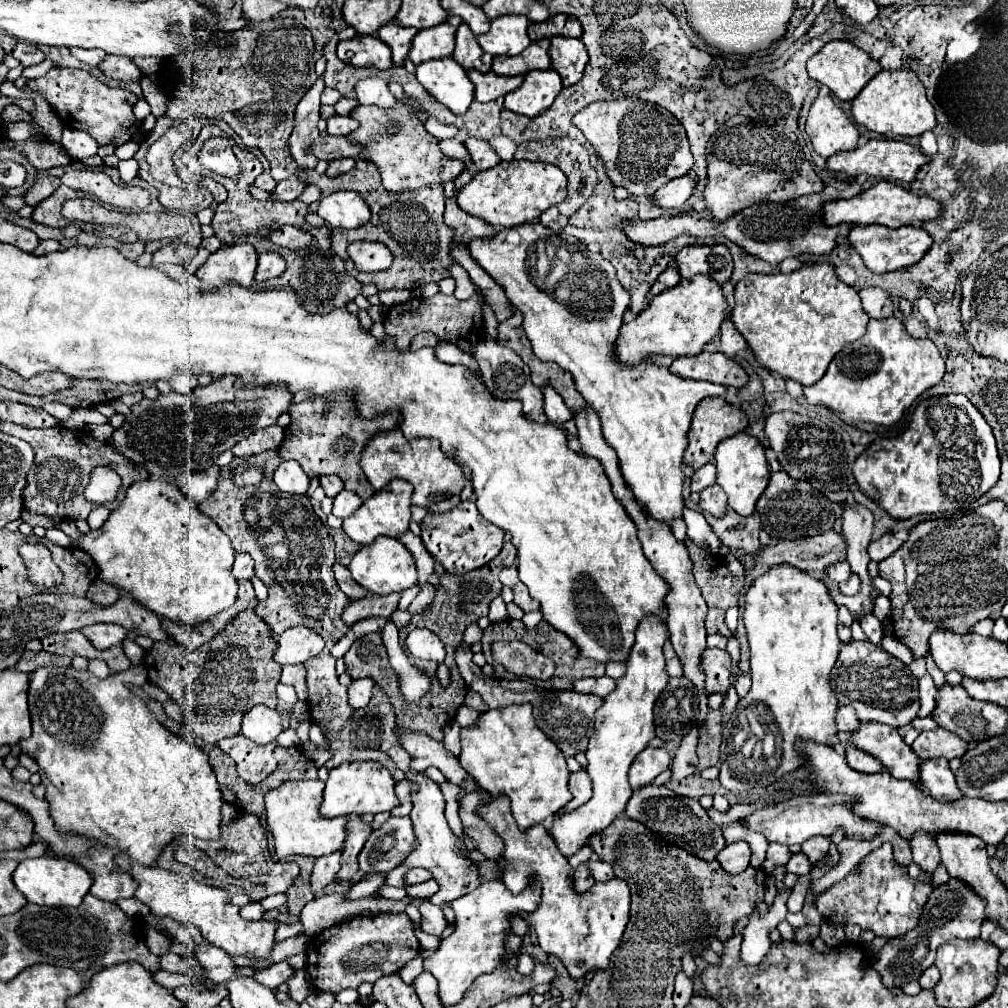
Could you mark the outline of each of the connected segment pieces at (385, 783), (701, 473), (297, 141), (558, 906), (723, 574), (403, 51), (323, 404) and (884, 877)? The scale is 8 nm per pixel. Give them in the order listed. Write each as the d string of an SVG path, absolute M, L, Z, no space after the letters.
M352 762L330 770L320 810L324 818L336 818L350 814L390 812L394 806L398 806L398 798L394 794L394 778L390 772L380 762Z
M708 462L706 466L702 466L700 470L694 472L690 490L692 492L702 492L706 486L712 486L714 482L716 482L716 464L714 462Z
M318 80L296 106L296 124L290 136L290 152L300 168L314 168L318 164L318 158L310 152L310 146L320 136L317 125L320 120L322 90L324 82Z
M478 788L478 794L484 794L490 804L480 806L476 812L496 830L496 834L500 834L506 844L506 850L502 854L502 882L514 894L522 892L528 880L532 880L534 876L538 876L542 882L542 904L536 912L526 916L526 922L536 930L540 948L560 958L570 978L574 980L584 978L592 970L606 970L610 964L610 956L618 948L624 928L628 924L628 884L624 880L614 878L612 882L596 882L586 894L576 894L572 886L574 868L568 864L566 858L562 858L562 854L558 854L558 848L554 846L548 830L538 824L528 828L526 832L520 832L514 818L510 816L506 796L490 798L482 788Z
M688 536L684 540L686 548L690 550L690 558L694 562L694 576L696 576L696 584L702 590L702 596L708 604L708 616L706 616L706 630L708 634L722 634L726 638L734 638L734 632L728 630L726 622L724 622L724 614L730 606L736 606L738 602L738 594L744 588L744 578L736 578L730 570L728 570L728 562L724 556L720 554L708 554L704 552L700 546L696 546Z
M388 22L384 24L380 30L378 30L378 36L382 42L386 42L392 50L392 60L394 60L394 66L402 66L404 64L404 58L408 56L408 50L410 50L410 42L412 38L416 36L418 30L410 30L410 28L404 28L404 26L398 26L396 22Z
M340 394L340 398L308 398L300 404L292 404L288 410L290 414L290 424L284 430L284 442L280 446L280 456L284 460L296 460L302 470L314 478L322 474L338 474L346 486L346 490L356 492L362 500L368 500L374 494L374 488L366 480L364 472L360 470L360 454L370 440L380 428L390 430L394 424L400 420L398 412L384 412L376 420L364 420L352 398L346 394Z
M882 844L878 850L870 852L860 862L860 874L852 870L844 880L830 886L824 894L818 896L818 912L834 924L858 924L862 930L872 930L882 938L900 938L906 932L914 930L922 908L930 898L932 886L926 882L912 880L908 870L902 866L894 866L894 858L890 854L890 844Z

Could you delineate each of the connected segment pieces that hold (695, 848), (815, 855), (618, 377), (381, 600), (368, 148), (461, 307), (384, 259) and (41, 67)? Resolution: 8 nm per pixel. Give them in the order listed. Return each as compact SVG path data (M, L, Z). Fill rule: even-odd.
M650 784L650 786L644 786L644 788L636 790L632 794L632 798L628 800L626 816L650 826L650 830L662 834L668 842L688 850L690 854L694 854L694 856L698 856L702 860L714 860L716 854L726 846L726 840L722 836L722 828L716 826L710 820L710 816L698 804L698 800L678 796L666 786Z
M813 836L801 846L802 852L808 857L811 864L815 864L828 853L830 841L823 836Z
M540 222L520 224L516 228L496 232L490 242L472 242L470 254L474 254L474 260L506 290L510 302L524 314L524 330L528 340L532 342L534 356L540 360L552 360L574 376L576 390L586 402L590 402L590 406L594 406L602 422L602 434L606 442L616 450L624 480L632 488L638 502L642 502L646 512L656 520L664 520L670 524L672 518L680 518L684 508L684 474L680 466L682 454L688 446L686 434L692 422L694 408L706 396L726 396L726 388L710 382L674 376L668 368L660 368L648 360L642 360L638 366L622 366L622 362L614 354L614 344L622 326L622 316L630 304L630 294L616 278L614 266L600 254L592 254L582 242L574 240L572 236L564 238L550 228L544 228ZM538 240L540 250L532 250Z
M368 594L368 596L362 598L362 600L350 602L350 606L348 606L348 608L344 610L344 614L342 614L342 620L344 620L348 626L352 626L352 624L356 624L358 620L372 618L372 616L390 618L392 612L396 612L396 608L398 608L398 600L400 600L400 594L388 594L388 596Z
M398 104L390 110L378 110L376 106L356 106L350 116L360 122L360 128L350 134L350 140L356 140L364 146L364 158L378 166L382 184L390 192L398 192L402 188L416 190L418 186L456 180L464 170L462 160L454 160L442 154L438 148L440 140L426 132L424 122L406 104Z
M440 292L432 298L412 298L408 302L396 304L388 310L388 314L384 318L384 328L386 328L386 334L394 338L394 344L400 350L406 350L416 334L432 332L438 340L452 342L462 352L472 354L474 346L486 336L482 306L480 306L480 296L478 294L474 294L468 300L456 300L454 296L446 296L446 294L440 294Z
M354 242L348 254L360 272L380 272L392 264L390 250L380 242Z
M44 60L44 62L36 64L36 66L24 68L24 76L26 76L26 78L40 78L40 76L44 76L52 66L54 66L54 64L52 64L50 60Z

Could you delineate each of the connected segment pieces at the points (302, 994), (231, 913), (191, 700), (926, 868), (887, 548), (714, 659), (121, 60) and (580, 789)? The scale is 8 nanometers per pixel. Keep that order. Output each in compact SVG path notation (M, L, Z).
M302 970L296 972L296 976L294 976L292 982L288 984L288 988L290 988L292 1000L296 1000L298 1004L304 1002L306 996L312 992L312 984L310 984L310 980L306 978L306 972L302 972Z
M120 854L116 858L116 862L120 868L132 872L132 876L138 882L136 898L142 900L146 906L150 906L150 910L154 914L170 916L178 922L190 922L190 924L198 926L202 936L210 944L222 948L230 956L246 956L250 960L266 960L272 954L274 932L278 928L278 922L276 920L256 920L256 922L244 920L238 914L240 908L228 904L226 890L206 886L198 878L180 876L176 872L168 872L168 870L162 870L158 866L142 866L142 864L126 858L124 854Z
M244 610L238 614L234 622L230 622L220 634L216 634L208 644L198 648L196 652L186 650L180 644L170 646L168 642L156 642L144 656L144 664L148 670L148 680L156 686L162 686L168 696L180 704L186 726L200 736L204 742L216 744L222 738L236 736L240 732L240 722L246 710L256 704L264 704L268 708L276 708L276 684L280 680L280 664L274 662L276 640L274 632L256 616L254 610Z
M914 834L912 854L914 854L914 864L920 866L920 870L926 872L930 878L934 876L934 870L942 864L936 842L932 838L926 838L926 834Z
M884 534L882 538L878 538L876 542L872 542L868 546L868 554L874 562L880 562L880 560L888 558L890 554L894 554L900 546L902 546L902 540L894 538L894 534Z
M708 648L702 656L702 670L706 674L706 690L708 694L724 694L730 688L732 662L730 654L720 648Z
M107 55L102 64L98 64L98 70L108 78L116 82L140 82L144 78L142 70L124 56Z
M586 770L570 774L570 792L574 794L574 798L562 808L562 812L570 812L570 810L586 804L586 800L592 796L592 782L590 782L590 776Z

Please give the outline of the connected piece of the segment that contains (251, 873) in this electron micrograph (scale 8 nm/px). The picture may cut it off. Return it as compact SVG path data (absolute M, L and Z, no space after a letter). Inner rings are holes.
M242 814L236 822L228 824L228 826L222 826L222 834L218 840L198 840L198 838L192 838L192 836L186 836L186 844L202 850L206 856L212 858L212 862L220 868L228 868L228 874L236 876L236 878L244 878L244 880L250 880L252 884L262 884L266 888L268 894L278 894L278 892L286 892L286 888L294 882L296 878L296 868L292 866L290 868L290 874L288 874L288 868L286 866L280 866L282 862L276 862L268 850L268 840L266 840L266 834L264 834L264 828L260 824L260 818L256 814ZM224 846L230 846L230 852L222 852L220 848Z

